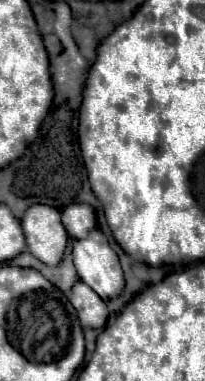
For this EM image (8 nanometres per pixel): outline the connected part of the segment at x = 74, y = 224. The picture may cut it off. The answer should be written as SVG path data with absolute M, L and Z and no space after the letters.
M71 203L61 211L61 221L73 239L83 239L95 227L95 211L85 203Z

